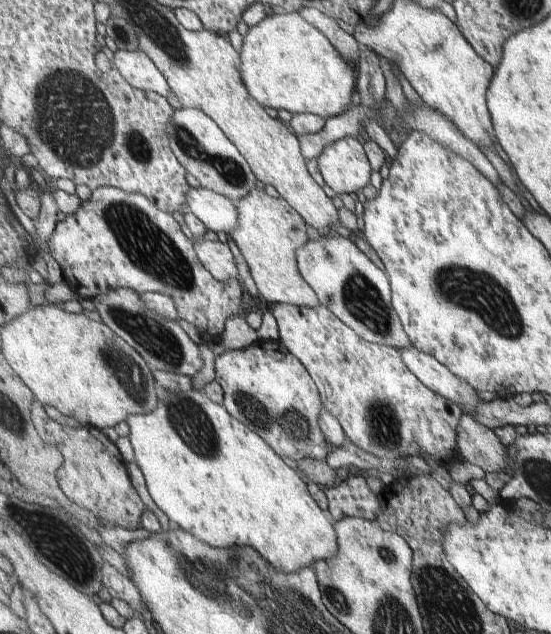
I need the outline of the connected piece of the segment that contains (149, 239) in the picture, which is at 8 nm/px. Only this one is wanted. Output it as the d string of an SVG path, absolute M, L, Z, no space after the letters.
M105 186L94 190L92 196L81 203L77 213L66 214L63 221L58 221L49 241L49 249L61 267L64 282L71 287L75 286L82 297L93 300L97 295L107 293L109 289L127 287L141 294L165 293L175 299L181 321L193 324L206 343L219 341L227 320L243 312L243 287L237 279L219 281L203 265L194 241L185 237L180 226L173 215L159 209L143 193L127 193L123 189Z

